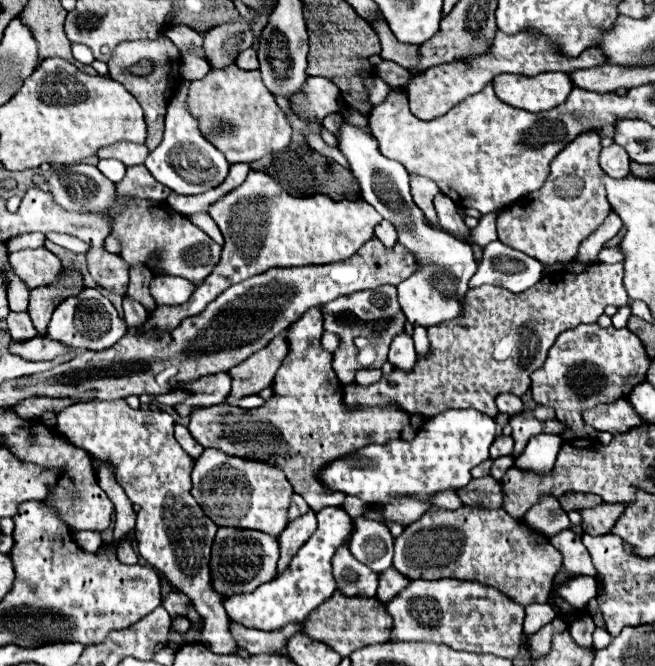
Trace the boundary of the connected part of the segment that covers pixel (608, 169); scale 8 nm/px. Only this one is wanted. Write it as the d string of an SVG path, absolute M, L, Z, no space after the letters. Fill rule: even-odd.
M612 144L608 148L602 148L600 152L600 166L602 170L612 176L612 178L624 178L630 174L628 170L628 164L630 164L630 158L626 154L626 150L618 144Z

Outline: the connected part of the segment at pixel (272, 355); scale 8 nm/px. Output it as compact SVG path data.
M284 330L266 348L252 354L238 366L230 368L228 374L232 376L232 390L230 390L228 402L234 404L242 396L258 394L262 388L272 386L274 376L282 366L288 350L290 350L288 330Z

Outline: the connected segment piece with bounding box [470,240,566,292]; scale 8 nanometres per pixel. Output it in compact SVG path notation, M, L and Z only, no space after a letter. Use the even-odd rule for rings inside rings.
M494 240L484 248L484 258L478 264L476 274L470 280L470 288L482 284L496 284L510 292L524 292L532 288L546 274L564 270L566 264L546 266L540 260L518 252L500 240Z

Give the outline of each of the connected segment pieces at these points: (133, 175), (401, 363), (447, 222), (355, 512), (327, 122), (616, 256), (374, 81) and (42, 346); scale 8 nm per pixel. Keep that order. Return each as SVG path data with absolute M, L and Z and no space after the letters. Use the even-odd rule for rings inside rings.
M130 166L126 170L124 180L116 184L116 190L120 190L120 208L124 206L128 196L140 196L146 200L164 202L172 192L168 186L156 182L146 166Z
M404 332L404 336L396 336L390 344L390 364L402 372L410 372L418 362L412 336Z
M438 194L436 200L434 200L434 208L438 212L438 222L444 230L456 234L456 236L462 236L462 238L468 238L470 234L470 228L464 224L464 220L456 214L456 204L452 202L452 198L444 196L444 194Z
M348 496L348 498L344 500L342 508L344 508L352 518L362 516L362 514L366 514L366 512L368 512L368 506L366 506L358 496Z
M332 113L328 115L326 118L323 119L323 126L330 131L331 133L334 133L335 136L337 136L339 132L339 126L341 126L343 119L342 115L340 113Z
M602 248L600 254L598 254L598 260L604 262L604 264L616 264L616 262L622 262L622 252L620 248Z
M378 76L366 78L366 80L364 80L364 86L366 86L366 90L368 90L368 102L370 102L372 106L378 106L378 104L384 102L384 100L388 98L388 94L390 94L390 86L388 86L382 78L378 78Z
M34 336L22 342L10 342L8 352L24 358L24 360L54 360L68 352L68 348L60 342L50 340L48 336Z

